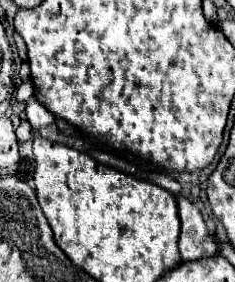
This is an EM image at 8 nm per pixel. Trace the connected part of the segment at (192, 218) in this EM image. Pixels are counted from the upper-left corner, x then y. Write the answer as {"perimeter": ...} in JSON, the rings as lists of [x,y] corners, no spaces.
{"perimeter":[[[178,197],[178,215],[182,223],[180,241],[178,241],[182,261],[194,261],[216,255],[218,249],[210,237],[210,231],[206,229],[206,223],[198,207],[184,197]]]}

